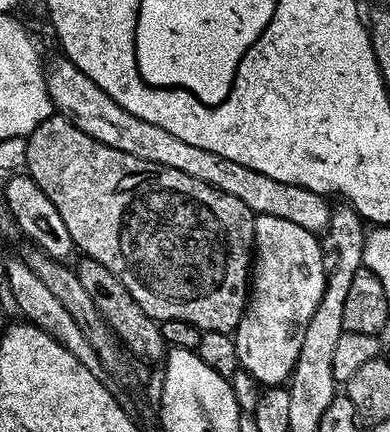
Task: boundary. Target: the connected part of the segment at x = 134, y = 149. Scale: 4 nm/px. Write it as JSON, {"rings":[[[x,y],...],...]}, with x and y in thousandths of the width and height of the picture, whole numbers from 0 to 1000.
{"rings":[[[154,139],[133,153],[128,146],[115,178],[133,248],[190,292],[208,296],[208,306],[238,315],[244,329],[331,352],[331,361],[351,361],[362,370],[413,380],[421,389],[454,389],[474,398],[474,407],[495,407],[495,417],[515,417],[567,444],[608,454],[608,463],[628,463],[654,498],[687,495],[721,500],[721,509],[751,509],[751,519],[772,519],[772,528],[803,544],[836,532],[851,479],[838,477],[841,461],[831,451],[762,426],[700,417],[700,407],[679,407],[669,398],[649,398],[649,389],[628,389],[628,380],[608,380],[608,370],[577,370],[546,352],[526,352],[526,343],[454,324],[444,306],[423,306],[423,296],[403,296],[403,287],[364,282],[351,269],[321,259],[310,241],[292,236],[259,201],[238,194],[238,185],[228,185],[228,176],[218,176],[218,167],[208,167],[185,144]]]}

